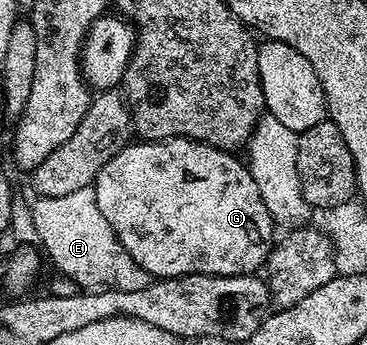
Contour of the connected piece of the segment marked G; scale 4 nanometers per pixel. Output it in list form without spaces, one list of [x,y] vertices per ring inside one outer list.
[[[173,136],[171,140],[147,140],[131,142],[118,151],[100,170],[93,187],[96,194],[96,205],[108,220],[117,238],[123,243],[132,258],[148,272],[151,278],[167,276],[187,276],[188,274],[208,274],[209,276],[248,276],[257,273],[270,257],[270,250],[276,243],[276,225],[268,214],[268,206],[264,206],[264,198],[260,198],[260,190],[256,190],[256,182],[252,178],[249,167],[237,160],[234,152],[225,152],[211,144],[202,144],[199,140],[189,140],[183,136]]]

